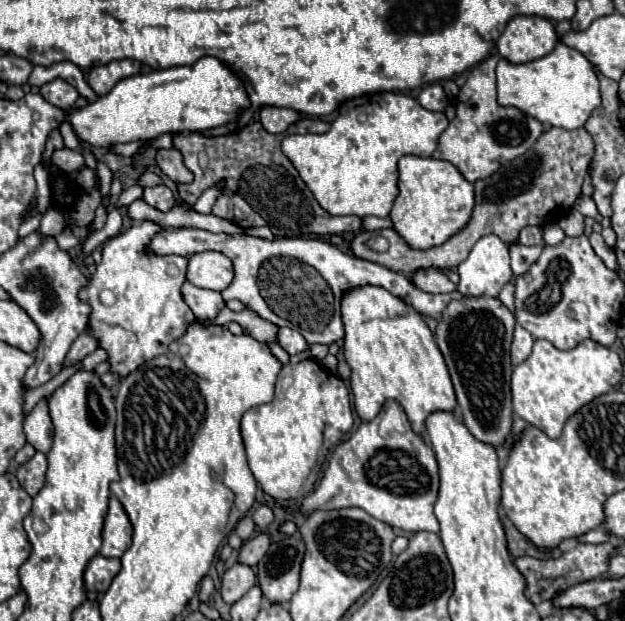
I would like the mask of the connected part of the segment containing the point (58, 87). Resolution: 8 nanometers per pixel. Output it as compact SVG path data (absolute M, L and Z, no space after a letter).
M54 79L54 81L46 83L46 85L40 89L40 93L42 93L42 97L44 97L46 101L50 101L52 105L56 105L56 107L60 107L60 109L70 109L70 107L74 107L74 103L76 103L76 99L78 99L78 91L76 91L72 85L68 85L66 81L62 81L62 79Z

